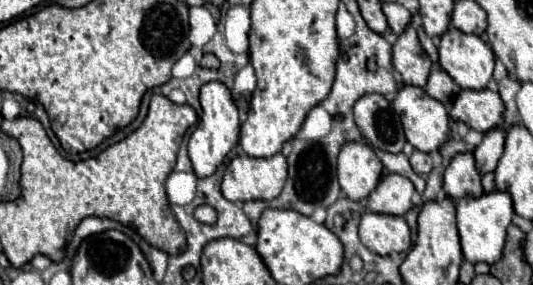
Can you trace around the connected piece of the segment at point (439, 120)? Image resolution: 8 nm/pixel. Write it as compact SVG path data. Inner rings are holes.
M403 84L391 104L401 116L407 142L417 150L433 152L449 138L449 116L445 106L427 96L423 88Z

